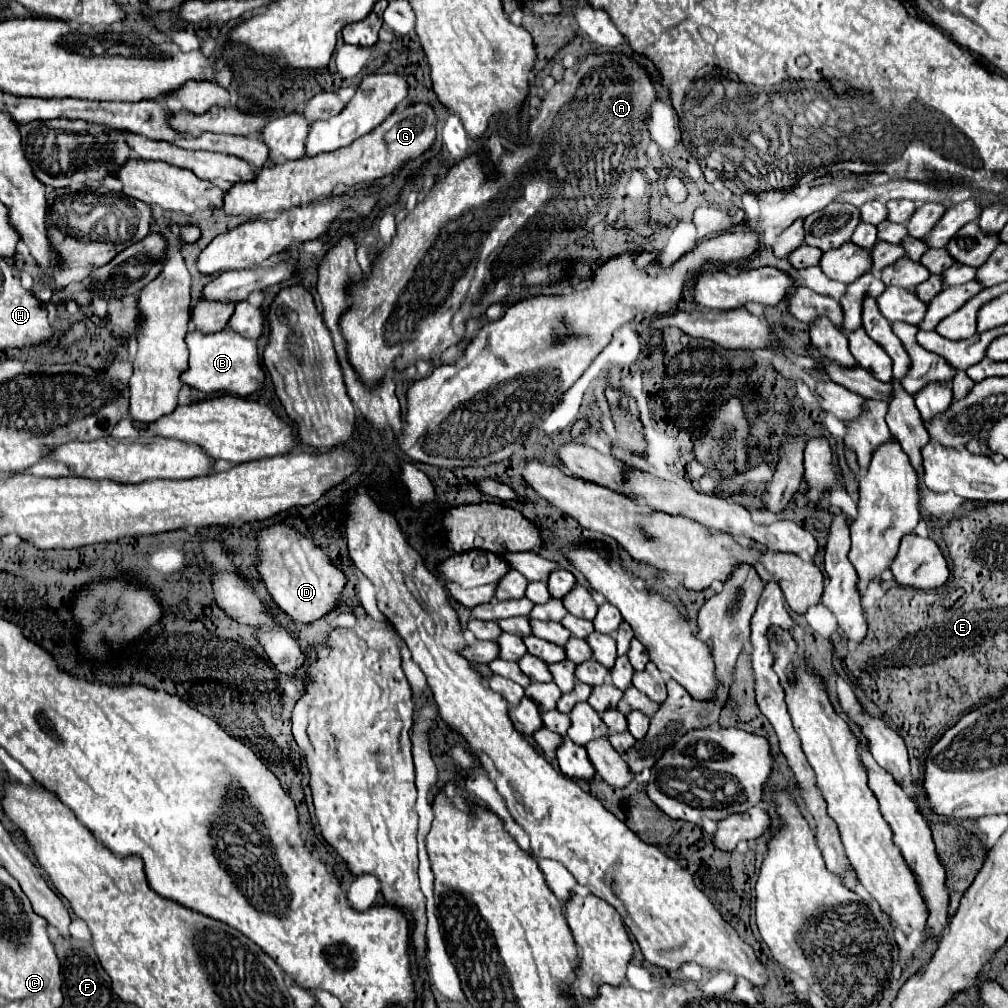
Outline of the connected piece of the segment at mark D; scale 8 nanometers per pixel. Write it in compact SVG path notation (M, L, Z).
M275 523L259 533L259 551L257 571L261 573L273 601L287 615L301 623L311 623L337 605L337 597L345 587L345 575L341 569L331 565L323 551L309 539L291 527Z

